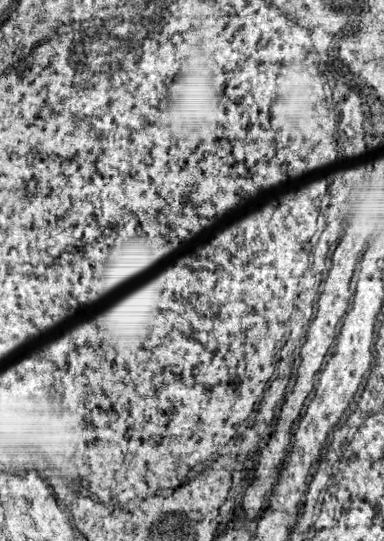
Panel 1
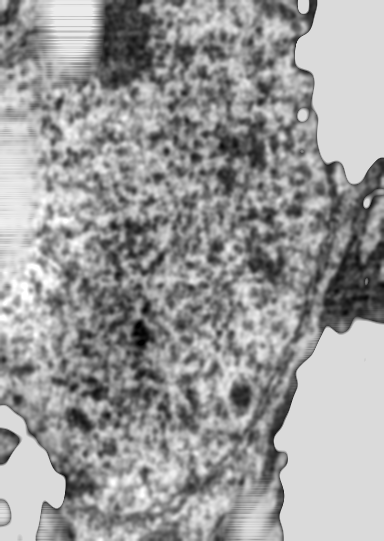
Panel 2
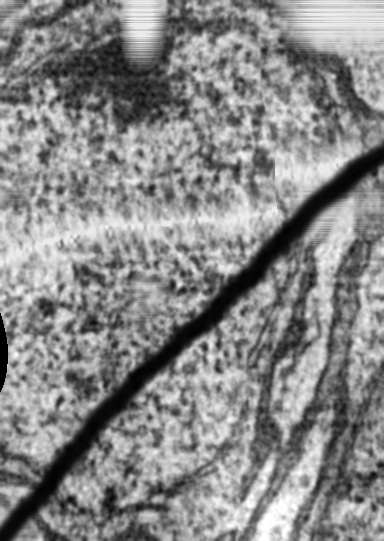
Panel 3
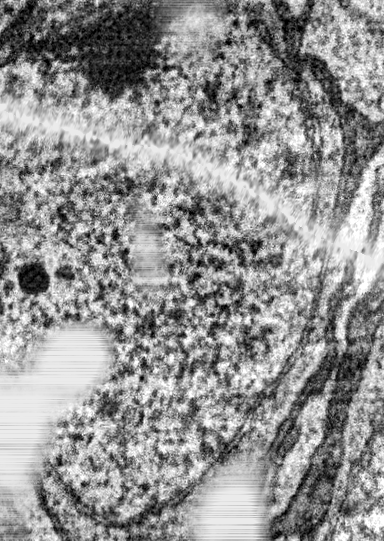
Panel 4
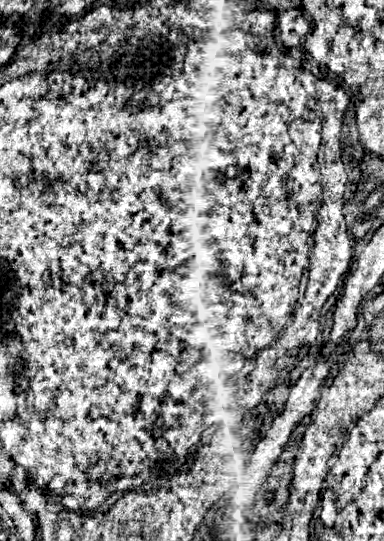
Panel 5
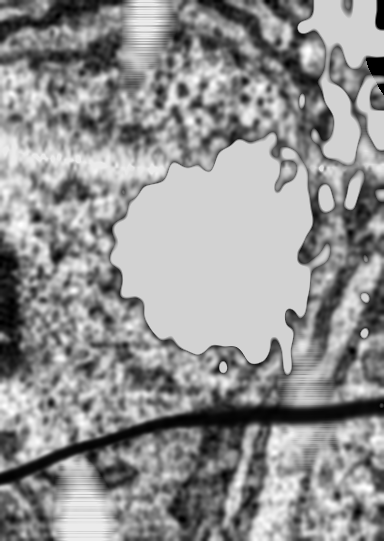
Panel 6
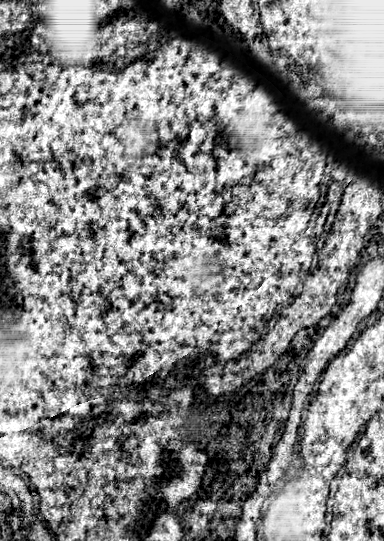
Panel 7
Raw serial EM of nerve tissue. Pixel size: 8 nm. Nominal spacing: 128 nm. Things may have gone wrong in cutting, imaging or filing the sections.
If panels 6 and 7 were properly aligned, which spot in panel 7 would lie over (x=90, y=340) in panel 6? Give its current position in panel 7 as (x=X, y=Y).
(x=88, y=335)

